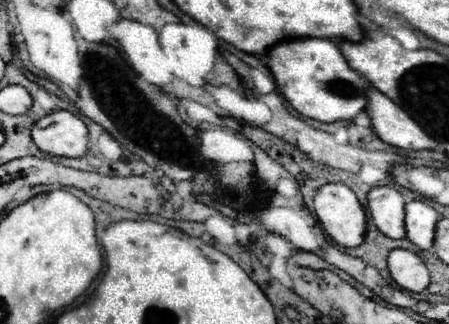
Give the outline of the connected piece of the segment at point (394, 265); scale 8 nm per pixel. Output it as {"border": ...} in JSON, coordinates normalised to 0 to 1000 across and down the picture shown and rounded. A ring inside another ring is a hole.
{"border":[[[873,772],[864,790],[864,833],[878,870],[909,901],[940,901],[958,877],[949,815],[913,772]]]}

